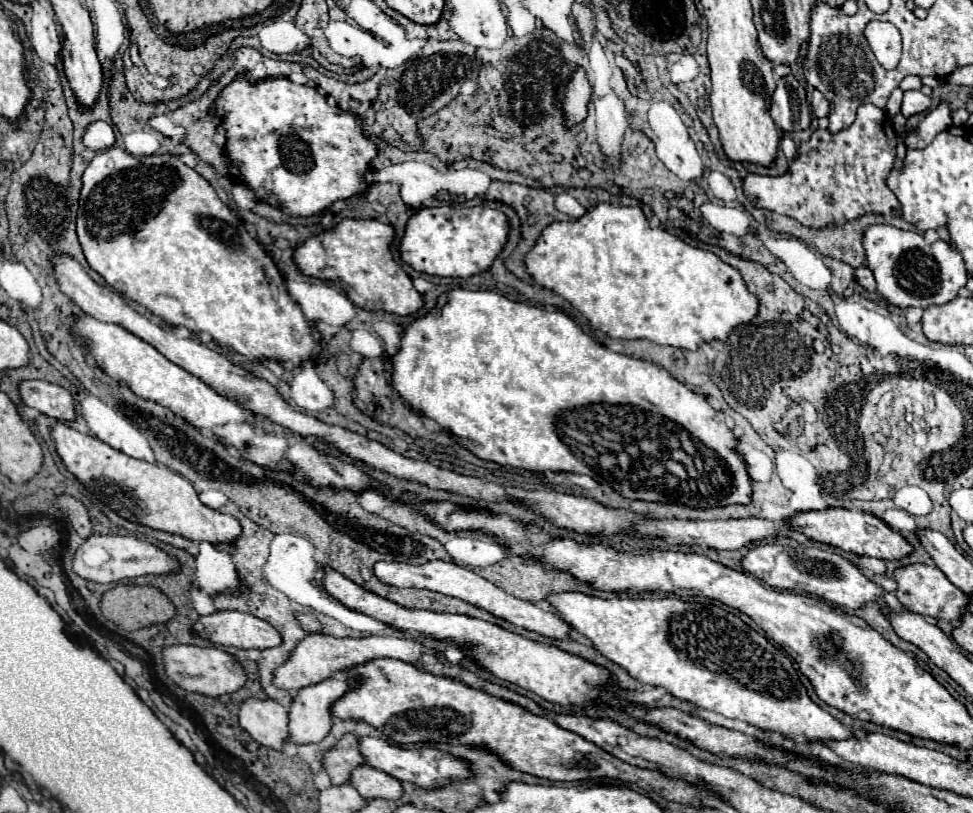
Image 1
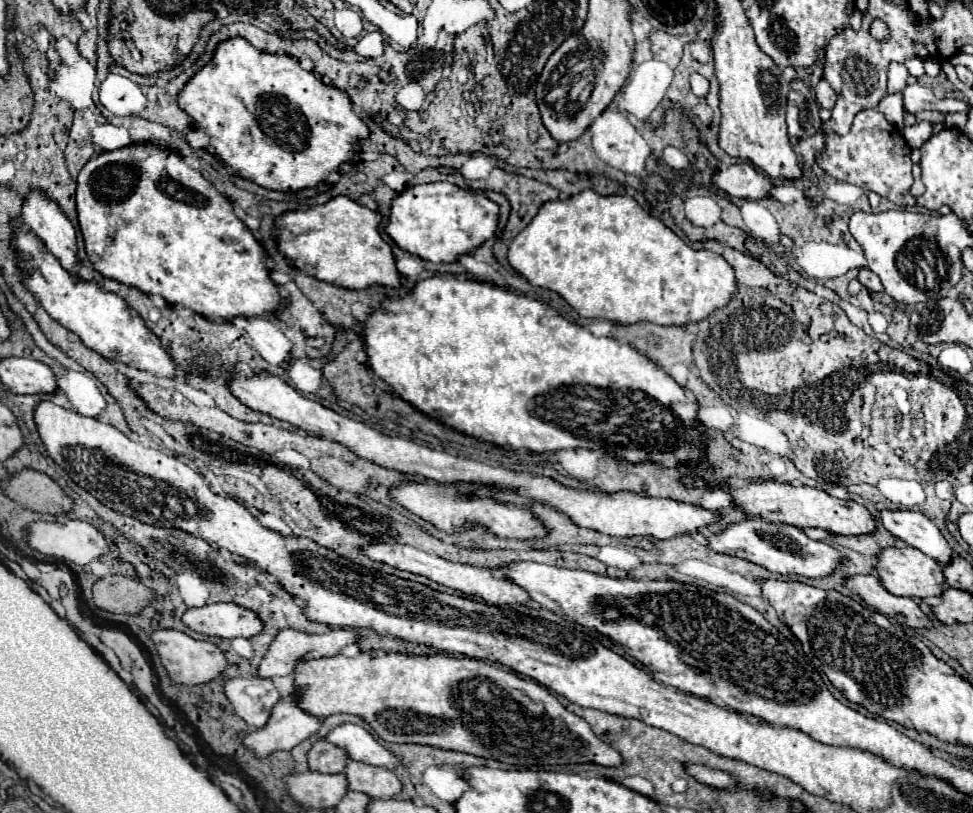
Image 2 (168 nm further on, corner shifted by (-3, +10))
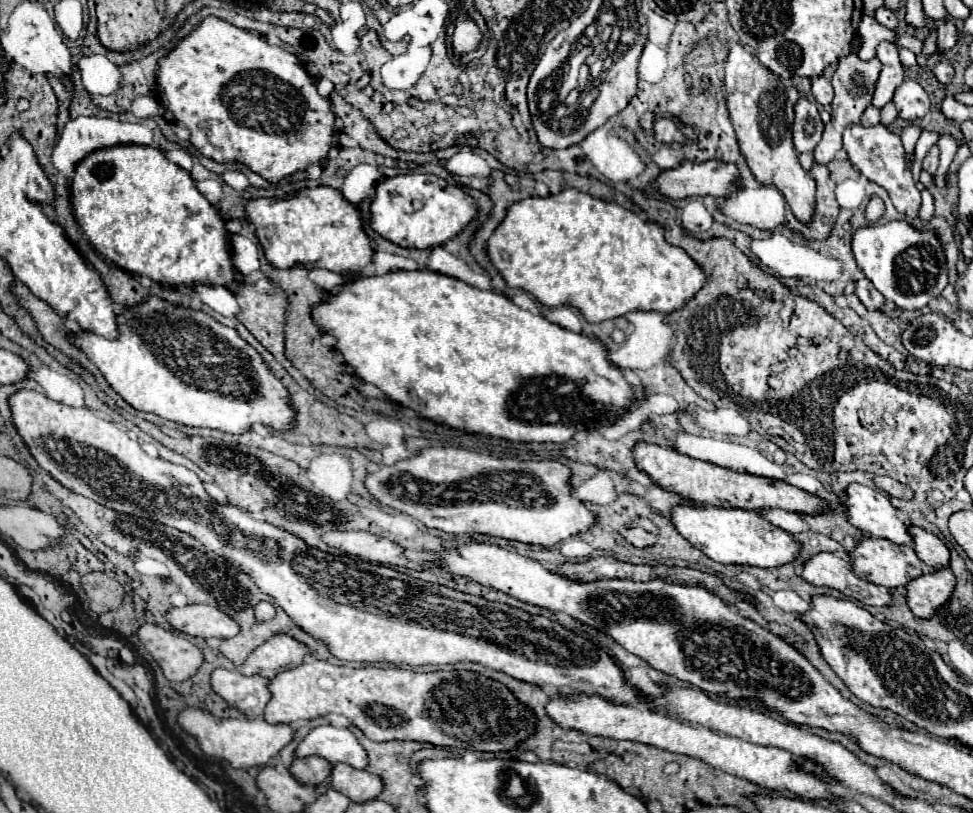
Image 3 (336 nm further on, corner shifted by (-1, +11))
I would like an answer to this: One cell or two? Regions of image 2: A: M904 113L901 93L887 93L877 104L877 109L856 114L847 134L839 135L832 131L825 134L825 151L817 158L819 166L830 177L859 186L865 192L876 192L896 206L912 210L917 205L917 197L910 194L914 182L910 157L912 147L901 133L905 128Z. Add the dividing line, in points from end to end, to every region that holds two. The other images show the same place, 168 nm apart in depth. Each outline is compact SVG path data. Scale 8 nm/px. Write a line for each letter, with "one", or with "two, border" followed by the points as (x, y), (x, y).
A: two, border (876, 111), (888, 122), (900, 131)

